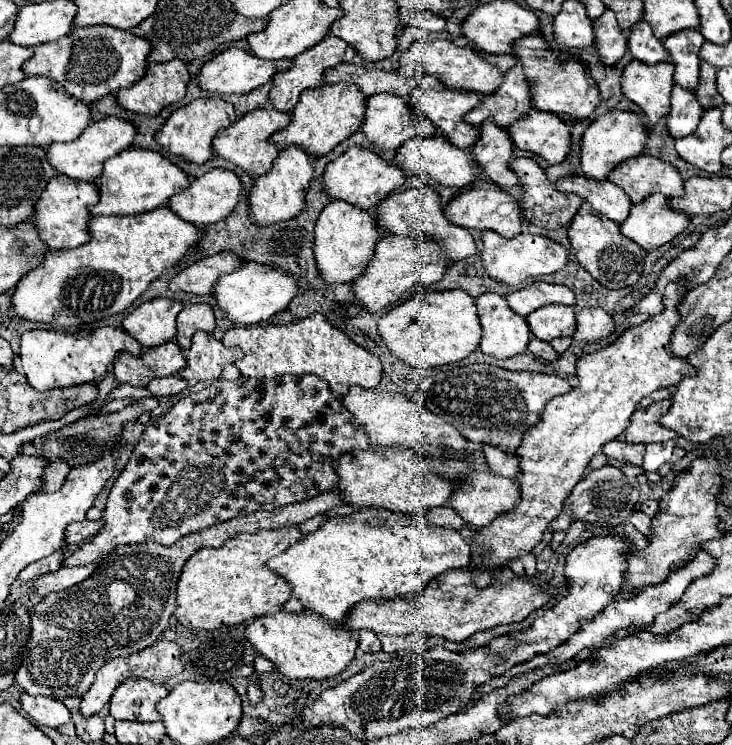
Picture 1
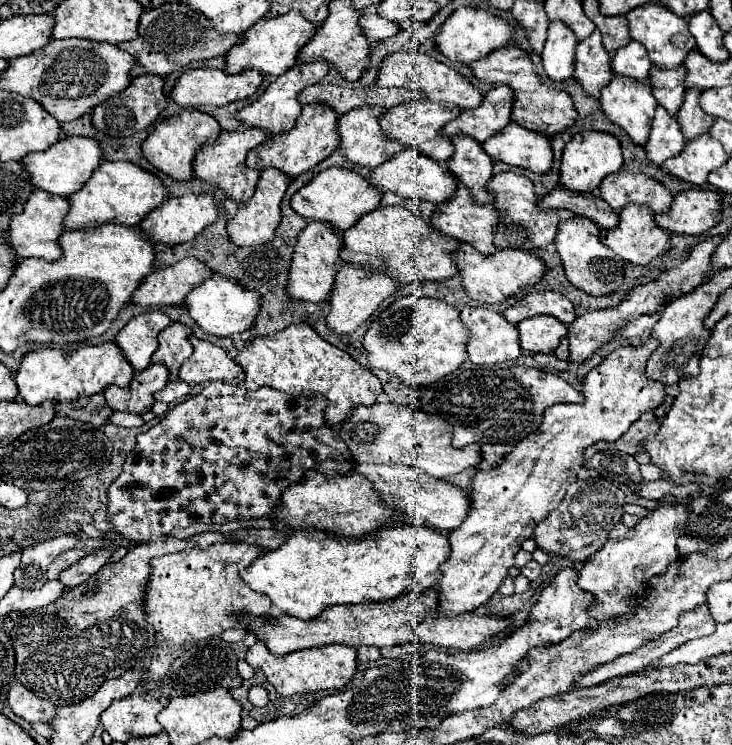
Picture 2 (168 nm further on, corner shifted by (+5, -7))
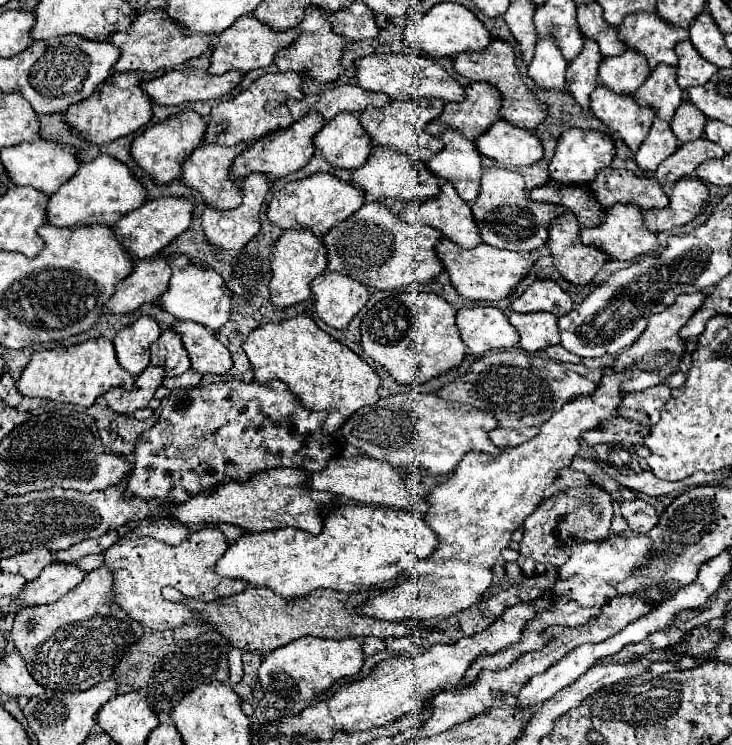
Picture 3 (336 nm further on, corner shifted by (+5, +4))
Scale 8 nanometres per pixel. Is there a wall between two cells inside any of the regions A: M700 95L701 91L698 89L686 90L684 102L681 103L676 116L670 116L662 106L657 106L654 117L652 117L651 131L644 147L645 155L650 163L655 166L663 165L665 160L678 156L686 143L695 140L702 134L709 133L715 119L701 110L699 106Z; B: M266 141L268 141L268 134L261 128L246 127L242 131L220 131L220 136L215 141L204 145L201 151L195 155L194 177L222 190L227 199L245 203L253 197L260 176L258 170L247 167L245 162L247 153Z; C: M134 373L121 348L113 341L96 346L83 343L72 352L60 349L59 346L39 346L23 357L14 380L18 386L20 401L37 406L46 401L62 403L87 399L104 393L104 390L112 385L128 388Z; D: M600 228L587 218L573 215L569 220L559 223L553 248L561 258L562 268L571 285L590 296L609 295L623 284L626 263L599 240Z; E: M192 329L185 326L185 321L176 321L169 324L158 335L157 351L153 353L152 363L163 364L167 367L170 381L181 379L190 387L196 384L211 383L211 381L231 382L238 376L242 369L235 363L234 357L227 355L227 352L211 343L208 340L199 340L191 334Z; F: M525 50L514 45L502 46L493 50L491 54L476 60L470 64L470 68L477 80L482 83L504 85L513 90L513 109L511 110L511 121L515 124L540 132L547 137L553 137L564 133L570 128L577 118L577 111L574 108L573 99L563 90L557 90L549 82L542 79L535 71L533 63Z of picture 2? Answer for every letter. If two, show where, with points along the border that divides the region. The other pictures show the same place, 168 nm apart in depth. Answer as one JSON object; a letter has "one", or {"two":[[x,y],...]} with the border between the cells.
{"A":{"two":[[676,116],[680,130],[685,143]]},"B":"one","C":"one","D":"one","E":{"two":[[191,334],[188,342],[192,347],[192,351],[180,366],[177,374],[178,378]]},"F":"one"}

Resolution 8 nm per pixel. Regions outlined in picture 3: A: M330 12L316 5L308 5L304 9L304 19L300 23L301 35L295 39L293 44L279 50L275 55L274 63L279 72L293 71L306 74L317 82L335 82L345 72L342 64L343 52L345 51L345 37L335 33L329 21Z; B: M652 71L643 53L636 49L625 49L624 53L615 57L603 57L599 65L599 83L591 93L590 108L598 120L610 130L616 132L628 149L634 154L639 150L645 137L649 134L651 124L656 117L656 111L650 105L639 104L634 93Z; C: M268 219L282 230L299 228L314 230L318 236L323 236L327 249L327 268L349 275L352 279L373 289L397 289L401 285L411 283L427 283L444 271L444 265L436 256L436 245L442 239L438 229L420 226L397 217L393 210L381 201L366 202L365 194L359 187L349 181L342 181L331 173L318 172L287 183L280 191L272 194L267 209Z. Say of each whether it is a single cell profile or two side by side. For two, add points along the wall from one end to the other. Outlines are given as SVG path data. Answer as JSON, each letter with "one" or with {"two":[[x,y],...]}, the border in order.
{"A":"one","B":{"two":[[599,83],[608,86],[615,92],[633,95]]},"C":{"two":[[365,201],[352,214],[333,226],[323,236]]}}

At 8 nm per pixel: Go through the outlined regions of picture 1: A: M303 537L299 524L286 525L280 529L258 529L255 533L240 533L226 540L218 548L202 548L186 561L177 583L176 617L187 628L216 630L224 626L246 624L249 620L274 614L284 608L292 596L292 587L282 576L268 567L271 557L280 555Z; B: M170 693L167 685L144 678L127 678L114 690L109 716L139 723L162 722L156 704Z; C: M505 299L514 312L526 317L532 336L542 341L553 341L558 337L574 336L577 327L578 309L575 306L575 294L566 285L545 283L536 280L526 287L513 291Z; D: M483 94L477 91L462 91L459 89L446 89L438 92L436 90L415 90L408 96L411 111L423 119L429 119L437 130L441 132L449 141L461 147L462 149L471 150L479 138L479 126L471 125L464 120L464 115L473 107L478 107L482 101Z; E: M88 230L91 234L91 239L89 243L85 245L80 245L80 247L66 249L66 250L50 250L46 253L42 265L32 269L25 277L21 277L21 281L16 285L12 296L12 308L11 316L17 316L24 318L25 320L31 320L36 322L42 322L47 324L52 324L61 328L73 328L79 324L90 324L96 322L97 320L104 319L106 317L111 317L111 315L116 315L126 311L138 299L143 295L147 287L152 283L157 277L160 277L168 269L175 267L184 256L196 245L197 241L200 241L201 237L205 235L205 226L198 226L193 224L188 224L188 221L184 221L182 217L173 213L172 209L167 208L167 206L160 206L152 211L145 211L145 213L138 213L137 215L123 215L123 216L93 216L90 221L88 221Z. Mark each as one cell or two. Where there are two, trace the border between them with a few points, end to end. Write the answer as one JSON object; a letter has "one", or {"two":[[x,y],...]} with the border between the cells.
{"A":"one","B":"one","C":{"two":[[574,306],[561,303],[545,304],[533,310],[526,317]]},"D":"one","E":"one"}

